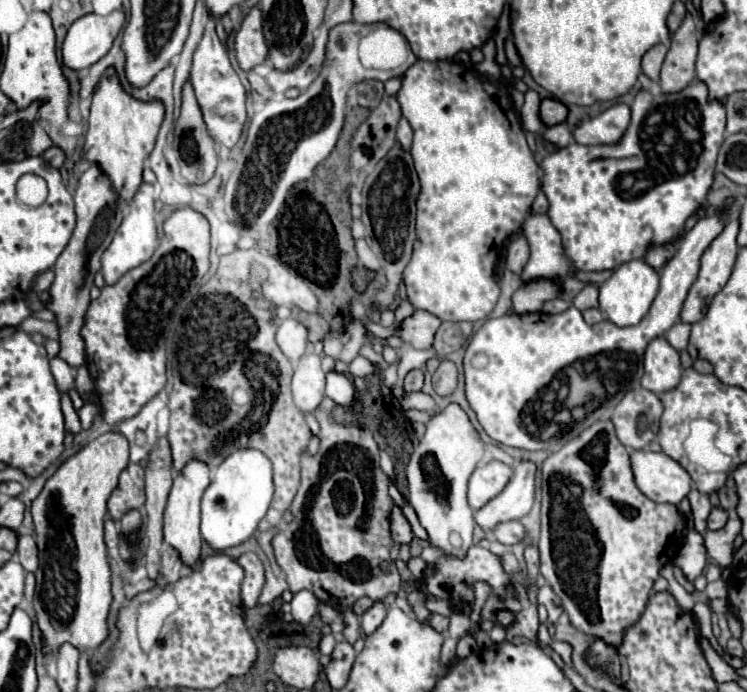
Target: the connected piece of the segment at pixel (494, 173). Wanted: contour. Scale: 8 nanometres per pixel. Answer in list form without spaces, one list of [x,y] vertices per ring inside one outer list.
[[[418,60],[404,72],[404,82],[396,98],[402,114],[414,128],[410,152],[422,186],[416,202],[416,234],[420,246],[404,270],[408,300],[414,308],[428,310],[440,320],[482,320],[494,310],[500,294],[498,282],[494,280],[500,248],[508,234],[522,226],[538,194],[538,164],[522,126],[518,126],[518,116],[506,88],[500,82],[480,78],[472,66],[446,60]]]

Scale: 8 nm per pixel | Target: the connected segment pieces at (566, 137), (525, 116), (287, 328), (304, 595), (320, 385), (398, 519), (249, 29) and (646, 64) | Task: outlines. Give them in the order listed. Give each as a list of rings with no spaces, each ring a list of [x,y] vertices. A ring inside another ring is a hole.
[[[556,124],[556,126],[550,126],[544,130],[542,138],[552,144],[552,146],[558,146],[558,148],[564,148],[570,144],[570,130],[566,124]]]
[[[528,90],[524,96],[526,96],[526,102],[520,108],[520,122],[522,122],[524,130],[528,130],[528,132],[542,132],[544,124],[542,124],[540,116],[538,116],[540,96],[538,96],[536,90]]]
[[[288,318],[288,320],[280,322],[278,332],[276,332],[276,342],[278,342],[280,350],[290,360],[298,360],[304,354],[304,350],[306,350],[308,332],[306,332],[306,328],[298,320]]]
[[[302,590],[292,598],[290,606],[292,606],[294,620],[300,624],[308,624],[312,620],[312,616],[318,612],[318,598],[312,592]]]
[[[306,352],[294,370],[292,394],[294,402],[302,412],[314,412],[324,398],[324,372],[320,368],[320,356]]]
[[[394,506],[392,508],[392,516],[390,516],[390,526],[392,526],[392,540],[398,544],[410,544],[412,540],[412,528],[408,524],[408,520],[402,516],[400,508]]]
[[[250,8],[250,12],[244,16],[234,38],[234,50],[240,68],[246,72],[268,58],[268,46],[262,34],[262,14],[258,8]]]
[[[652,50],[650,54],[644,54],[642,58],[642,72],[652,78],[654,82],[658,82],[658,74],[660,74],[660,68],[662,68],[662,62],[664,62],[664,52],[662,50]]]

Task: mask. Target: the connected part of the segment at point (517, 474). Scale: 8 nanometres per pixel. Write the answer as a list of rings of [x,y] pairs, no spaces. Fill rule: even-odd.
[[[518,460],[508,486],[496,498],[484,504],[474,514],[474,520],[484,530],[492,530],[500,522],[520,520],[522,516],[526,516],[534,502],[534,478],[536,464],[532,460]]]

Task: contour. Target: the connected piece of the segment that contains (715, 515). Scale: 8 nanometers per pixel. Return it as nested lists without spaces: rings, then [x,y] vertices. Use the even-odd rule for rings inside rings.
[[[714,508],[710,512],[710,516],[708,516],[708,530],[720,530],[720,528],[724,528],[726,520],[728,520],[728,512],[722,510],[722,508]]]

